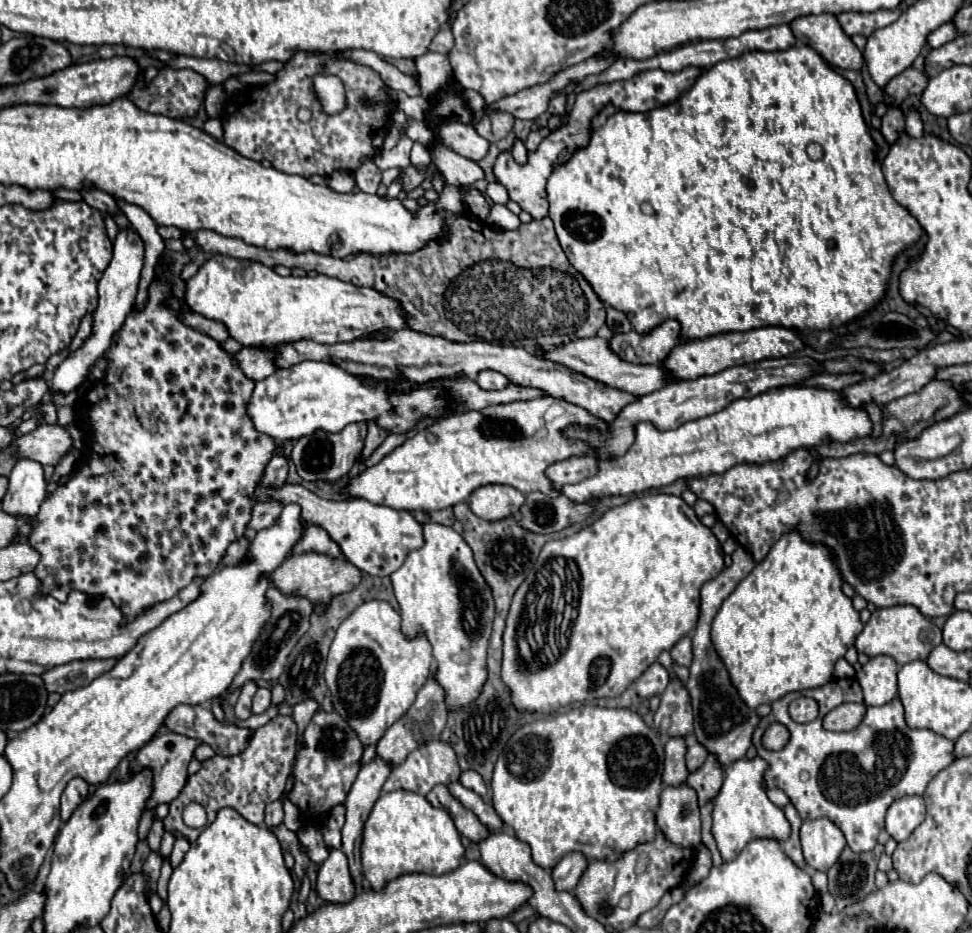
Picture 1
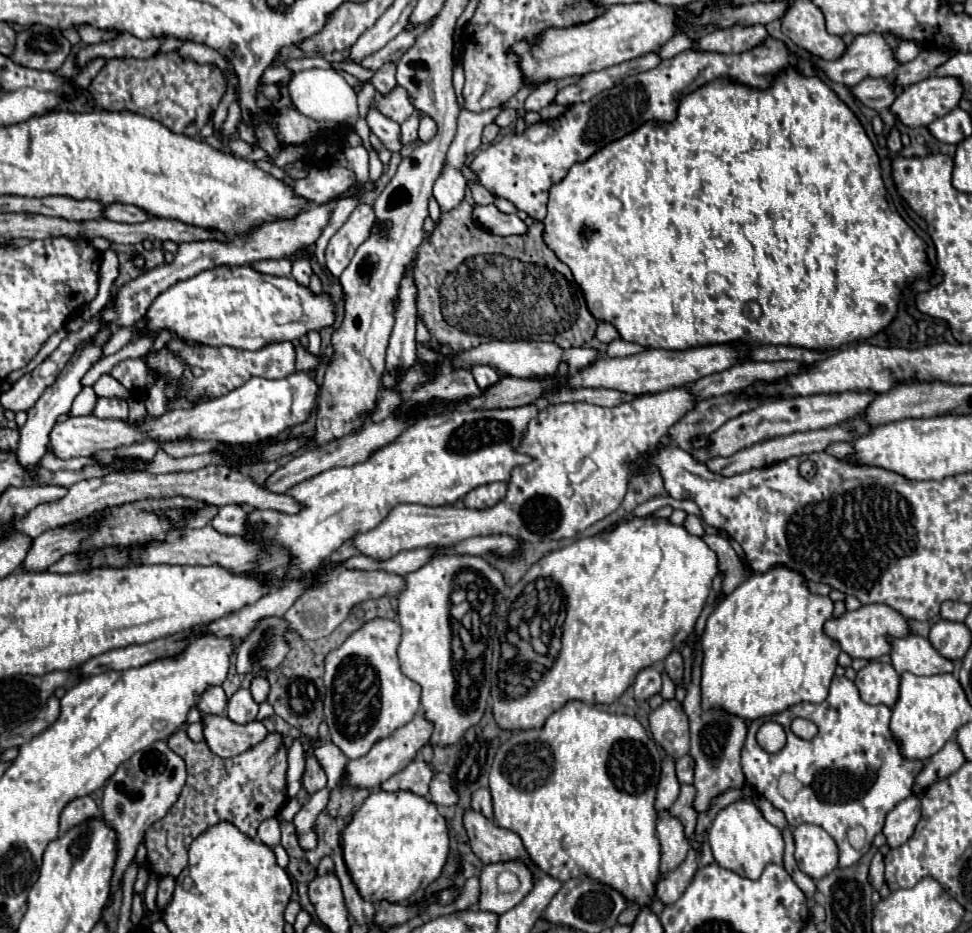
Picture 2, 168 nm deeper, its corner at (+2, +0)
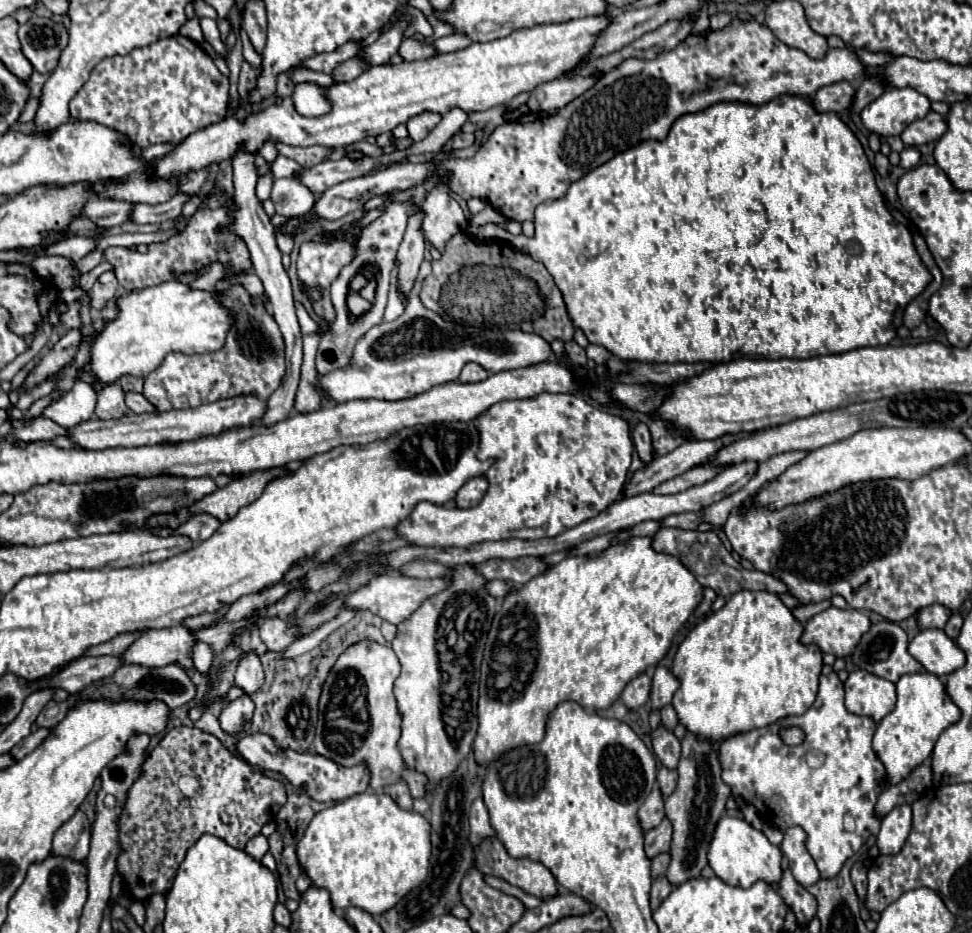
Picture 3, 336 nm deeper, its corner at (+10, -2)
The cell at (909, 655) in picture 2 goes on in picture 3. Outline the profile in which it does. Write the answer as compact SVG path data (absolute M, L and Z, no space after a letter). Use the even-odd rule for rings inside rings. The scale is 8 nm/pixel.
M883 620L883 622L873 624L869 628L869 632L863 634L857 648L851 652L851 660L853 660L855 668L859 668L859 670L867 670L869 674L875 674L879 678L885 678L889 682L897 682L899 676L903 676L903 674L923 670L923 666L907 652L907 644L909 644L907 634L899 628L899 624Z

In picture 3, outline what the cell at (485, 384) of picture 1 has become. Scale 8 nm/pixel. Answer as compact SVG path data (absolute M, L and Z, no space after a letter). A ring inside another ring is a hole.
M469 362L469 364L463 366L459 380L461 380L461 382L481 382L481 380L485 380L487 376L489 376L489 372L487 372L483 366L479 366L479 364L475 364L475 362Z

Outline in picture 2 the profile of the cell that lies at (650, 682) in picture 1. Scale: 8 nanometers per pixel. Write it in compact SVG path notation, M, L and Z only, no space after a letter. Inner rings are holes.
M645 668L637 674L633 684L635 700L649 700L653 694L661 692L661 674L657 668Z

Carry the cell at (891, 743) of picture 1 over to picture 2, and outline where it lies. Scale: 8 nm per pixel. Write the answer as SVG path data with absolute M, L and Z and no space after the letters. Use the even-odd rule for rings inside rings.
M835 676L827 700L819 704L799 702L781 714L771 714L757 718L749 724L749 734L743 746L741 764L745 778L753 784L759 794L765 794L779 810L785 812L791 828L797 828L803 822L817 824L825 828L839 846L839 866L847 868L869 850L875 834L881 832L885 814L889 808L913 794L915 778L925 768L923 760L909 760L901 752L901 744L895 740L889 728L891 708L879 704L871 706L859 698L857 686L845 676ZM795 718L807 718L817 724L819 732L811 740L803 740L793 734L791 722ZM763 720L779 722L787 732L787 746L777 754L761 752L755 742L755 732ZM781 774L795 774L803 788L797 792L795 800L785 800L779 794ZM849 826L863 826L867 832L867 844L861 852L853 850L845 838Z

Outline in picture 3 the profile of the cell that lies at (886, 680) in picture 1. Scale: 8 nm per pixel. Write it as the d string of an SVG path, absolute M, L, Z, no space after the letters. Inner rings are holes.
M855 670L845 680L845 708L857 716L869 716L875 722L885 718L897 702L895 684L877 678L865 670Z

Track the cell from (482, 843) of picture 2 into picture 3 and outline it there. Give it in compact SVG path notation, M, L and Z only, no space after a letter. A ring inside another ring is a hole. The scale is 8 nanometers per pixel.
M487 838L475 850L477 866L483 874L501 878L537 898L553 898L559 894L555 876L541 864L527 858L511 858L505 846L495 838Z

